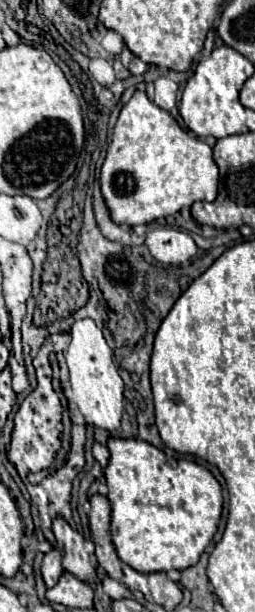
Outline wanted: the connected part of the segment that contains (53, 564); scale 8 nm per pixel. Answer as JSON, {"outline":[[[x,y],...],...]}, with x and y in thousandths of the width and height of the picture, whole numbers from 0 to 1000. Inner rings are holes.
{"outline":[[[208,897],[176,907],[169,923],[161,923],[161,936],[169,936],[184,959],[208,959],[231,949],[231,943],[247,940],[247,926],[239,926],[239,904],[224,897]]]}

